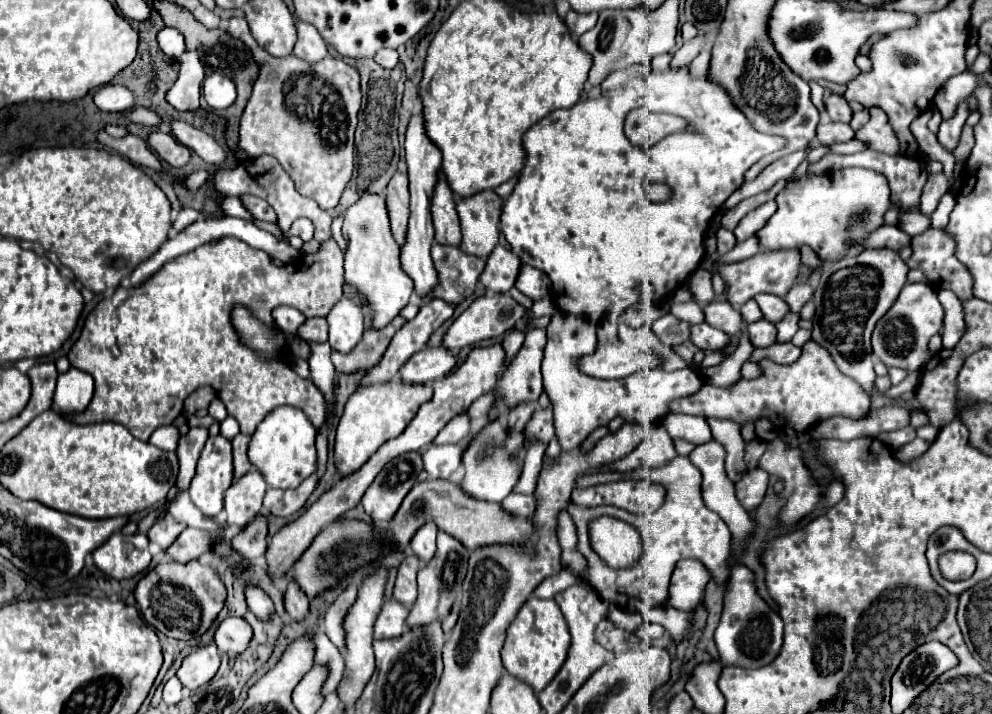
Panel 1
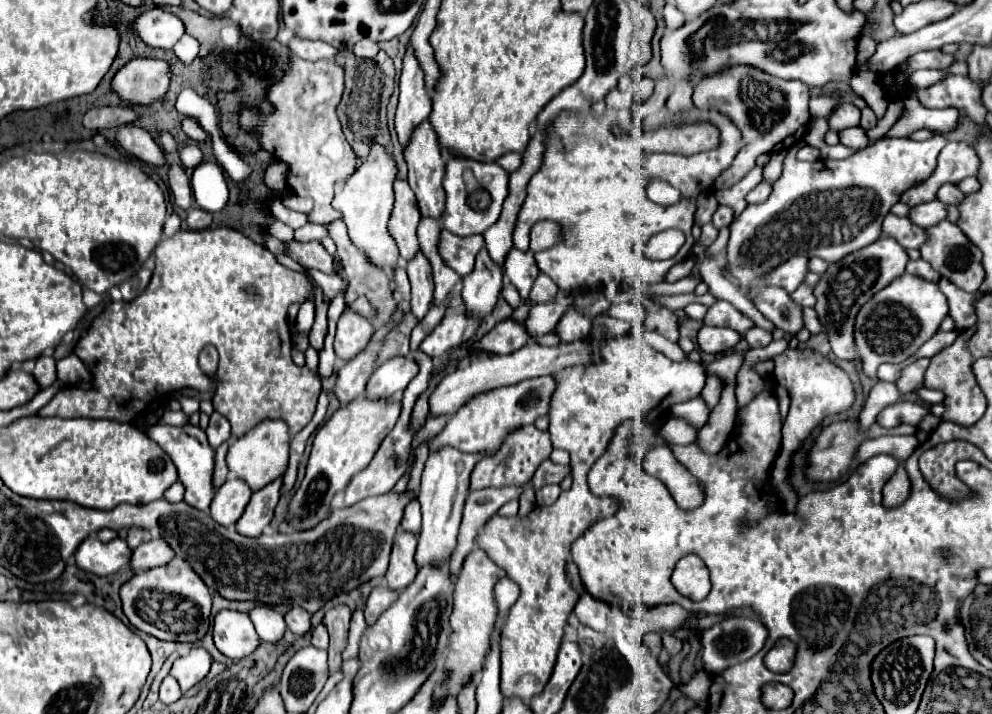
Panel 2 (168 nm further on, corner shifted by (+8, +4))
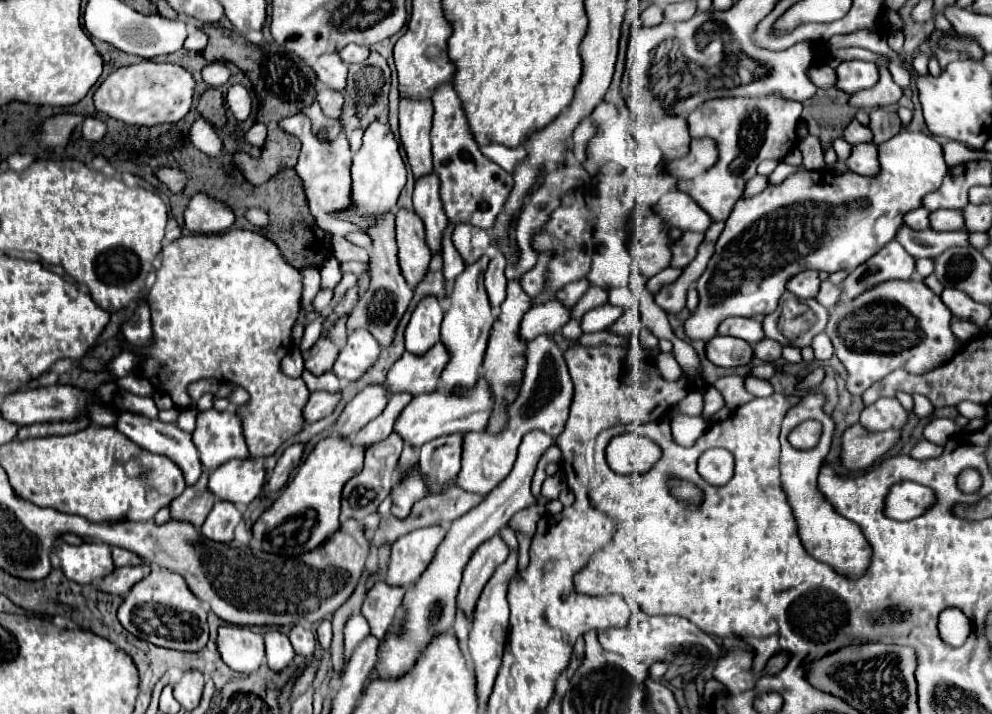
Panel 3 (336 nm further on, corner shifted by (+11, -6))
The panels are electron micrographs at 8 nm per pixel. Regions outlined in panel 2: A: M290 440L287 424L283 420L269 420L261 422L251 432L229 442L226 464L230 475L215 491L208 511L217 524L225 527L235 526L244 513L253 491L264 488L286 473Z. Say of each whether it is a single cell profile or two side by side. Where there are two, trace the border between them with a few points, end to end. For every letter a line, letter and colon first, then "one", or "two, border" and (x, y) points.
A: two, border (230, 474), (244, 482), (252, 491)

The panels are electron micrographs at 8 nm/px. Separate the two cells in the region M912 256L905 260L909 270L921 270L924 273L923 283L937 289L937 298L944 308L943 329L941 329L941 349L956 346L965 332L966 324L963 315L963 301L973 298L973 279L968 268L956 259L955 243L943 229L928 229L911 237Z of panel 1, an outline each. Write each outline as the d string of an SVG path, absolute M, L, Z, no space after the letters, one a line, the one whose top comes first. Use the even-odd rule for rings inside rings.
M928 229L911 237L912 256L905 260L909 270L921 270L924 273L923 283L935 289L948 289L954 292L960 301L973 298L973 279L968 268L956 259L955 243L943 229Z
M939 289L937 298L944 308L943 329L941 329L941 349L951 349L956 346L965 332L966 324L963 315L963 301L948 289Z

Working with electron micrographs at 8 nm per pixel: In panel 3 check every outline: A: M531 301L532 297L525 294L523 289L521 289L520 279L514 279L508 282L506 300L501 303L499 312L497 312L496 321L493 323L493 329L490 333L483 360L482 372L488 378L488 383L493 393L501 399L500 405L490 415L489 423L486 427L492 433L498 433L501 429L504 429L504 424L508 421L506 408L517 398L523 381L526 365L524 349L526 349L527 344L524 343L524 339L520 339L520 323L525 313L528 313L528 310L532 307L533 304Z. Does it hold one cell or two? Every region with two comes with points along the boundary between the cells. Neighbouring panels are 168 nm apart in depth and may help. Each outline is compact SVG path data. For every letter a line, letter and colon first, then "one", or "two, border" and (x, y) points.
A: one

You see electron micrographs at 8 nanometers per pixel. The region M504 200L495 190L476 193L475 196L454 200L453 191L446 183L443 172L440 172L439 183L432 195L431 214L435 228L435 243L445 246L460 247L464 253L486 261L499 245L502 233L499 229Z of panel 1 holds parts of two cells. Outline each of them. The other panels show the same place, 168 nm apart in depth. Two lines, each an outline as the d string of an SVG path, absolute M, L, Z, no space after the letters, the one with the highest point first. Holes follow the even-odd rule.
M440 172L439 183L432 195L431 214L435 228L435 243L459 247L462 242L461 224L456 210L453 191Z
M495 190L476 193L457 201L456 210L461 224L460 249L470 256L486 261L499 245L499 229L504 200Z

